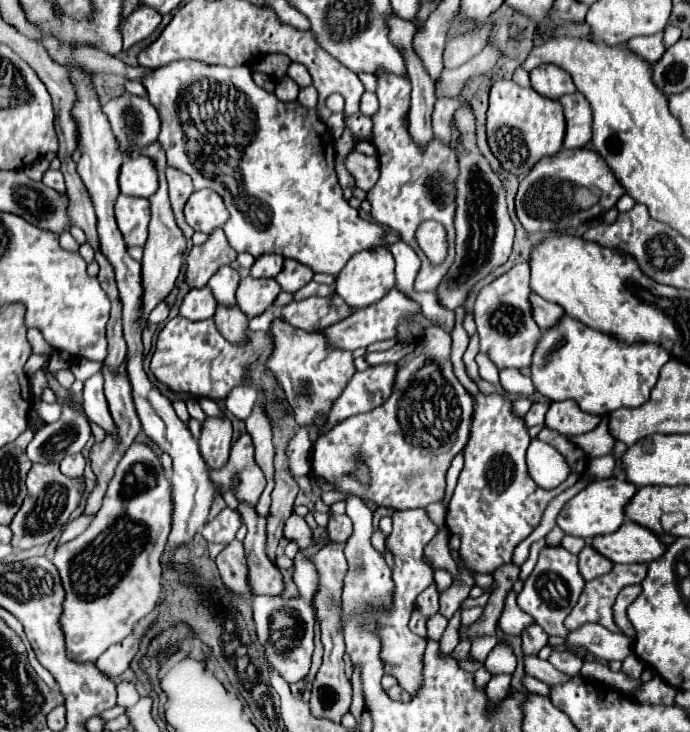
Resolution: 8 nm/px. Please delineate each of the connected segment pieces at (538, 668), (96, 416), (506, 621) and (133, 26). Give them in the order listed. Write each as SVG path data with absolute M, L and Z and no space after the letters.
M522 655L522 659L524 659L524 671L528 675L548 683L548 685L556 685L556 683L564 683L564 681L572 679L570 675L564 675L564 673L556 671L548 661L542 661L542 659L534 657L534 655Z
M102 373L92 375L84 383L84 411L102 429L114 431L114 423L112 423L112 417L110 417L110 411L108 411L108 403L106 403L106 397L104 397Z
M508 591L506 595L506 603L500 615L500 627L508 633L508 635L520 635L524 631L524 627L528 627L530 623L534 623L534 619L530 615L526 615L518 603L516 603L516 593Z
M144 5L134 15L130 15L126 19L126 25L122 27L124 49L130 49L134 43L150 37L156 31L156 27L160 25L160 21L162 21L162 15L148 5Z

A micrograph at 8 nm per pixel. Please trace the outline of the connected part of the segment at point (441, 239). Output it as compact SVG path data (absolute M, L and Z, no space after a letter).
M424 221L418 225L416 241L420 249L426 253L430 263L440 265L448 253L448 241L446 241L446 229L438 221Z

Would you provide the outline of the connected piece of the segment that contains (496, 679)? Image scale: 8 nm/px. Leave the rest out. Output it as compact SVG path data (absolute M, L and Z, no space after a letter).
M494 675L486 685L486 695L492 705L498 705L510 693L510 677L512 675Z

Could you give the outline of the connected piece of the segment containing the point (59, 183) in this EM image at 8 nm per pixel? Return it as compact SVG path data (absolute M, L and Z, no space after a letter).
M46 169L46 171L44 171L44 177L42 177L42 183L48 185L48 187L54 187L54 189L60 191L60 193L66 191L66 187L64 187L64 177L62 177L62 173L60 173L58 169Z

